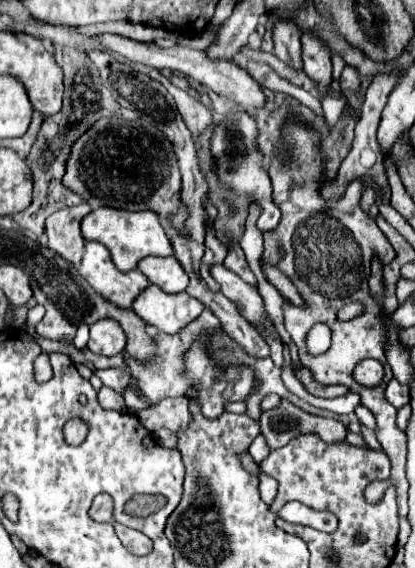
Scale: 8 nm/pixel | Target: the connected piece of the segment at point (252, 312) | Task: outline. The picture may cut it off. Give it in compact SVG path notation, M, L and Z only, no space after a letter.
M223 264L211 266L211 276L221 284L221 292L237 306L239 314L257 330L265 334L275 334L271 316L265 310L265 302L257 286L243 282L235 272L227 270Z

